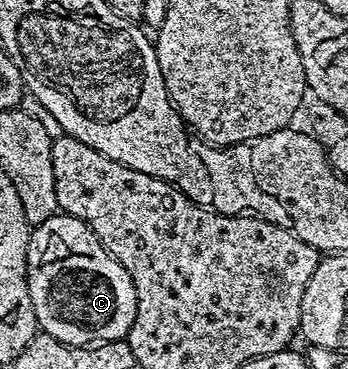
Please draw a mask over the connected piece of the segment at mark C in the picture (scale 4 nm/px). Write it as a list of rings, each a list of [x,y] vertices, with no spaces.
[[[58,213],[31,232],[28,292],[37,328],[67,347],[101,347],[127,340],[136,316],[132,278],[80,219]]]

